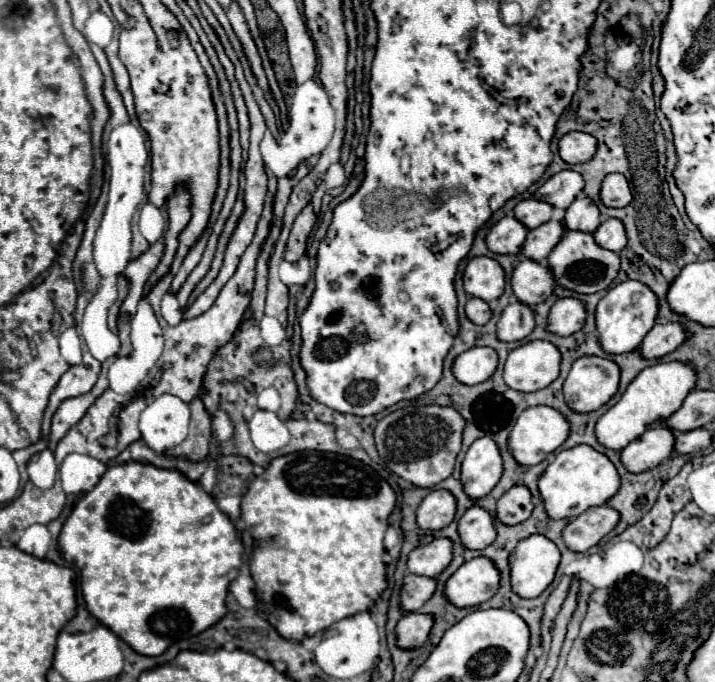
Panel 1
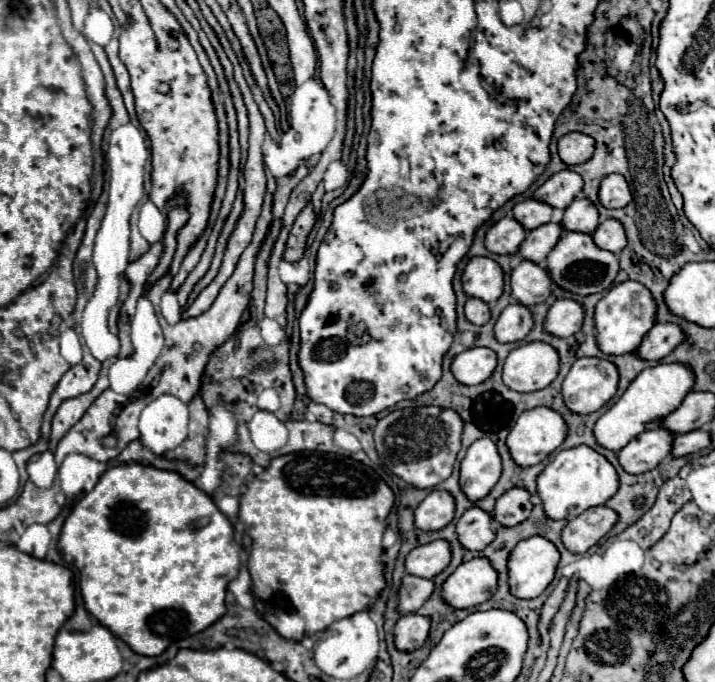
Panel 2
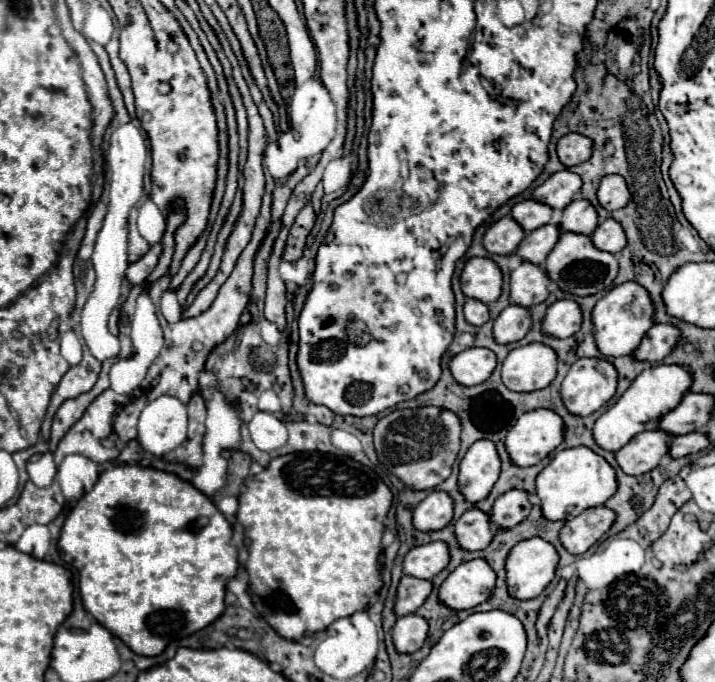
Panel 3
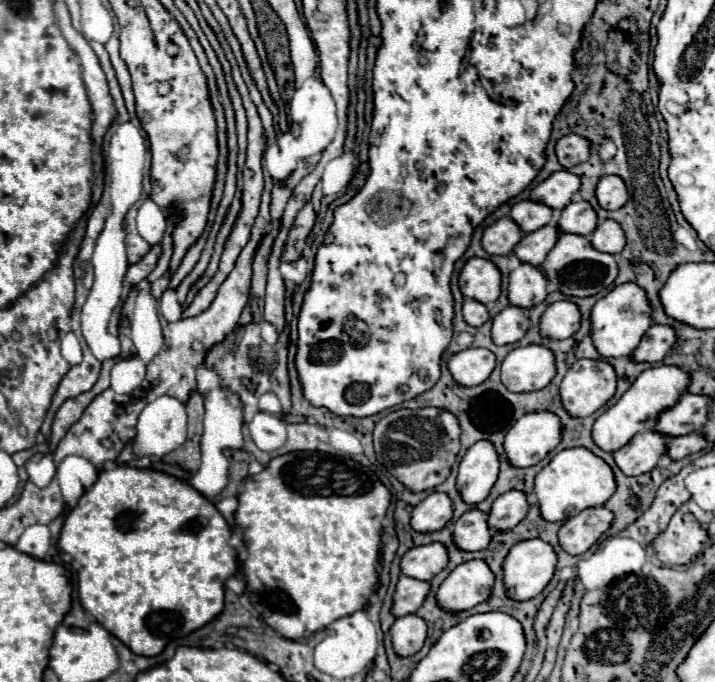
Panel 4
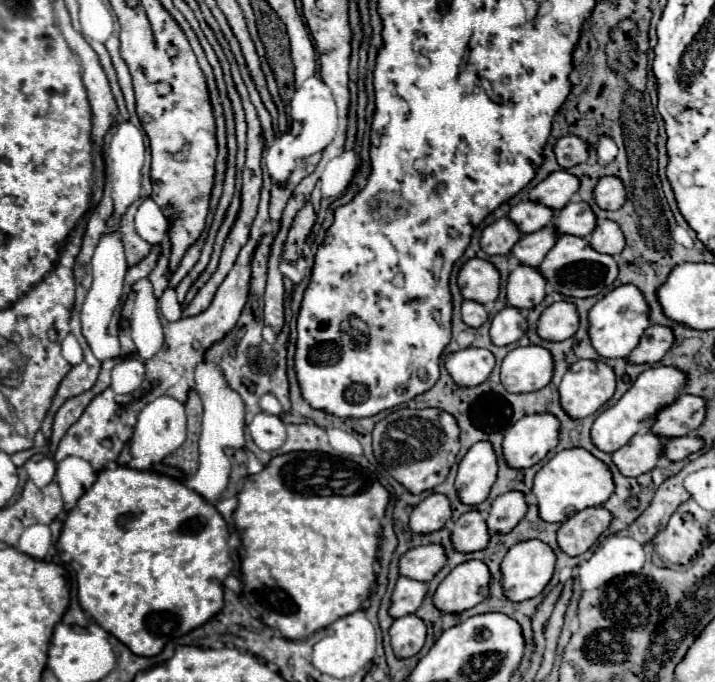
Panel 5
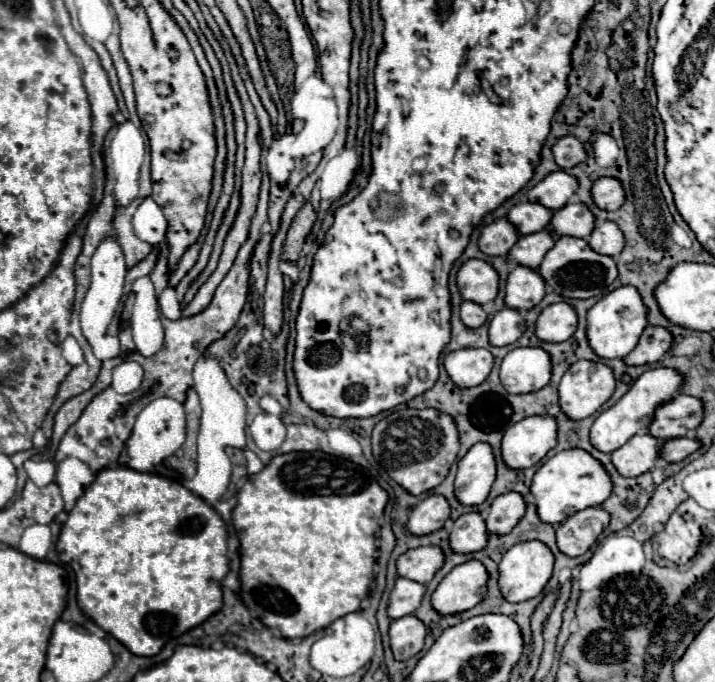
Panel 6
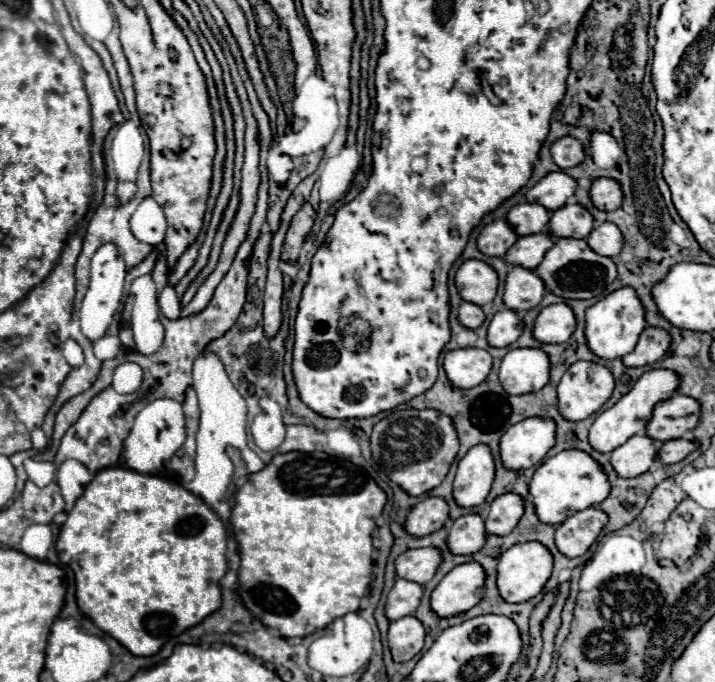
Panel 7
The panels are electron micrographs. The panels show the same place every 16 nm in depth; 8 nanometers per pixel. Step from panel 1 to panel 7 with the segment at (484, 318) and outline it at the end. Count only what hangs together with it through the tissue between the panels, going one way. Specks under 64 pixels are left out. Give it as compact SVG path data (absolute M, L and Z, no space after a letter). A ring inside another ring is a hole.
M462 302L460 308L458 308L458 322L460 322L464 328L476 330L476 328L484 322L484 312L482 312L482 308L476 306L476 304Z

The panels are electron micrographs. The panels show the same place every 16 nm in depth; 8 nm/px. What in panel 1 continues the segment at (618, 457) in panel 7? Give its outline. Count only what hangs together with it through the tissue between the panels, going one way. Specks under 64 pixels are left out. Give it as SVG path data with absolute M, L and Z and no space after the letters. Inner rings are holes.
M656 426L646 430L642 436L632 440L626 448L620 450L620 462L628 472L646 472L656 468L662 460L670 458L674 452L674 432Z

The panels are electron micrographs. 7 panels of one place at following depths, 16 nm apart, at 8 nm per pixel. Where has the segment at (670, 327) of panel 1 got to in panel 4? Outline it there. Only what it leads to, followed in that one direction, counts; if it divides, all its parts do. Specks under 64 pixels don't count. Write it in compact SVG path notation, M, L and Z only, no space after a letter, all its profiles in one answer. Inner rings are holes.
M654 324L644 332L640 344L630 354L630 360L632 362L650 362L650 364L660 362L674 344L676 344L674 328Z

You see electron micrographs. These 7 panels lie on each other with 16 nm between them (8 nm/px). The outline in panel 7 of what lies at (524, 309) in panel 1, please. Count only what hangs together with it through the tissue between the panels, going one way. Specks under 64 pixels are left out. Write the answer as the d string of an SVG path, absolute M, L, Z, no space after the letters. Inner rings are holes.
M500 310L494 314L492 322L488 324L488 344L494 348L504 348L518 340L522 328L524 322L514 310Z

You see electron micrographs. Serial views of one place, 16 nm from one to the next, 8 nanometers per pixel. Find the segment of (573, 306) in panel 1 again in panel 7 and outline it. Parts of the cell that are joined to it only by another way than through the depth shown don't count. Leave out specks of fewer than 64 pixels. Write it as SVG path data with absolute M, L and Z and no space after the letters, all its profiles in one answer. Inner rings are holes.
M552 304L544 308L534 320L532 336L542 344L562 344L576 328L574 312L566 304Z

